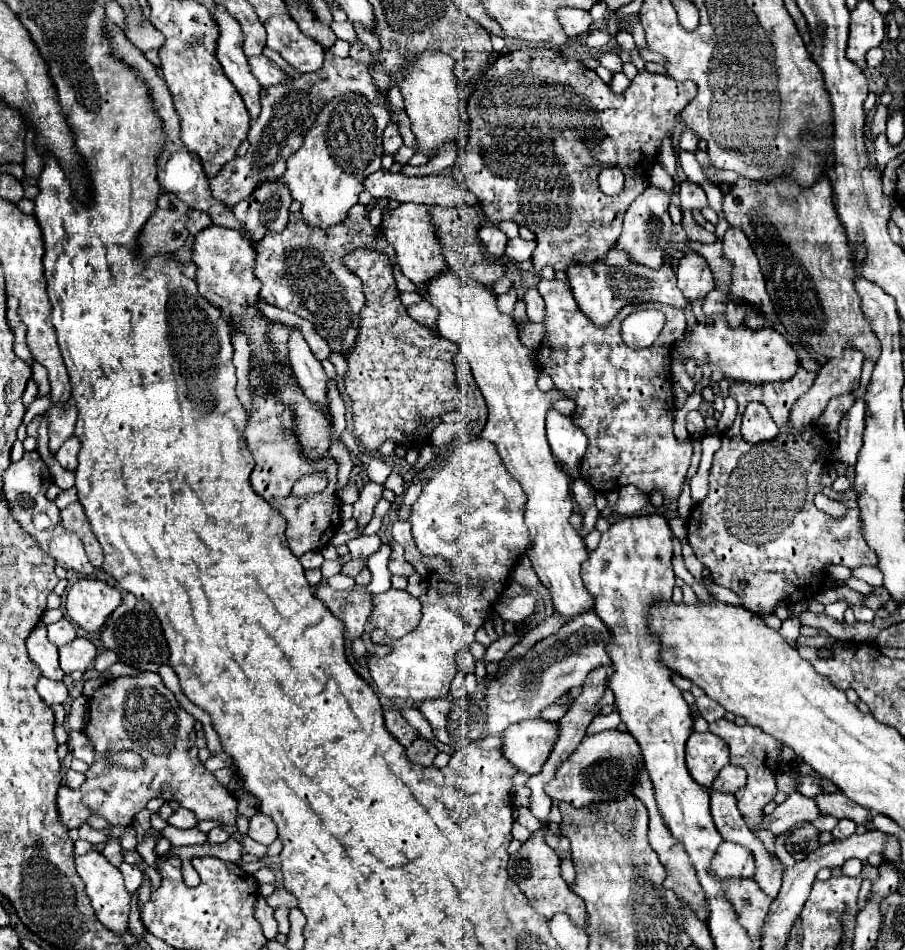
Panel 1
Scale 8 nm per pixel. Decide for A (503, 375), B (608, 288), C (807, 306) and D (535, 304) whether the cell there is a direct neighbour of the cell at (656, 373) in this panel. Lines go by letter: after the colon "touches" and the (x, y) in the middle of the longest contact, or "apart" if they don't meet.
A: touches (536, 363)
B: touches (585, 314)
C: apart
D: touches (544, 303)

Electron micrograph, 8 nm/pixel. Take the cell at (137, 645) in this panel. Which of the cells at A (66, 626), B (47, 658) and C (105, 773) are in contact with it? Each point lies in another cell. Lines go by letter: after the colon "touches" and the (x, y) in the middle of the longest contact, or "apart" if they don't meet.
A: apart
B: apart
C: touches (149, 671)

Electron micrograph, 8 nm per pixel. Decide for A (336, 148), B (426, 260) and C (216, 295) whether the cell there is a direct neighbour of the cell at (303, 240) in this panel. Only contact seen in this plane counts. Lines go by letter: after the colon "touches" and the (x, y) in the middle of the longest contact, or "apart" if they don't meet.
A: touches (330, 225)
B: touches (389, 243)
C: touches (254, 269)

